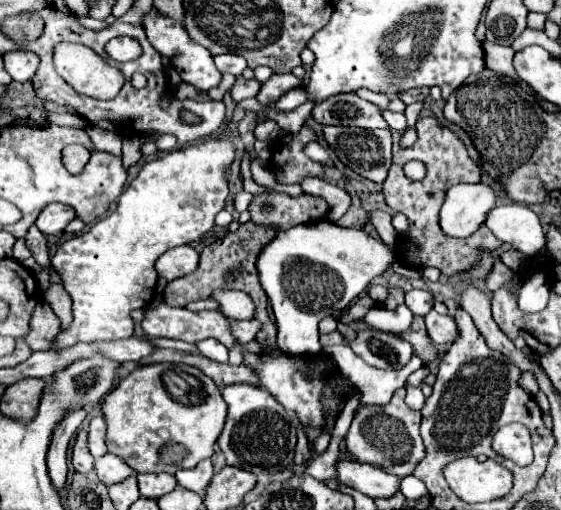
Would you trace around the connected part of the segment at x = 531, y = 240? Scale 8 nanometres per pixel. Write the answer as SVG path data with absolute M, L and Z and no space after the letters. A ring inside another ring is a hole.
M504 204L490 210L486 226L506 244L532 256L544 248L540 218L526 204Z

